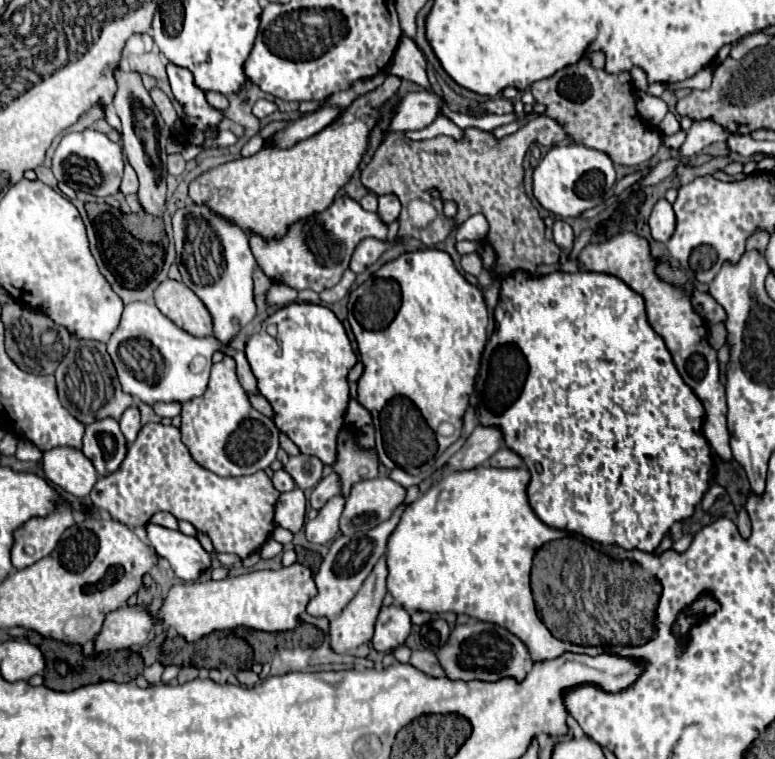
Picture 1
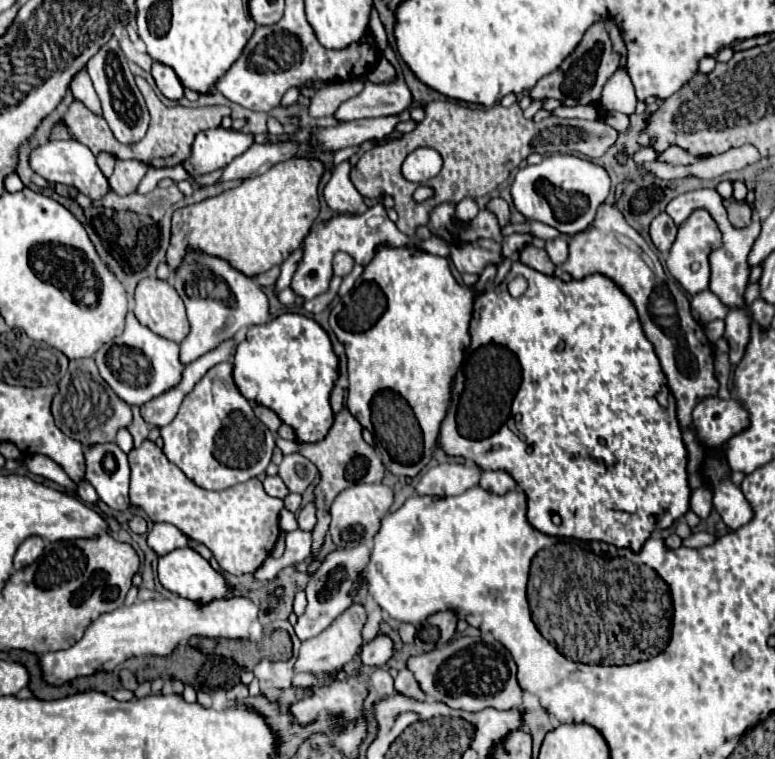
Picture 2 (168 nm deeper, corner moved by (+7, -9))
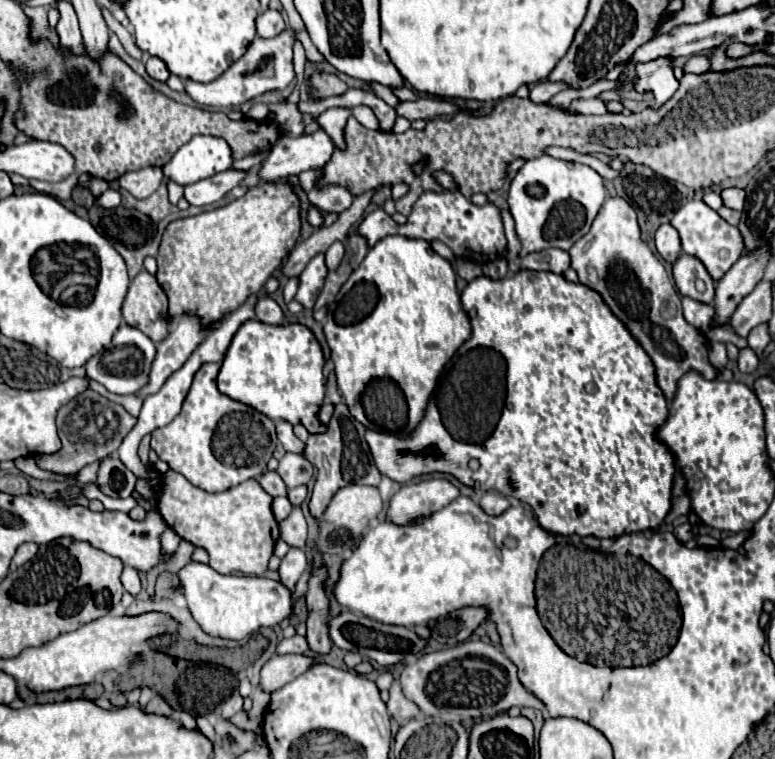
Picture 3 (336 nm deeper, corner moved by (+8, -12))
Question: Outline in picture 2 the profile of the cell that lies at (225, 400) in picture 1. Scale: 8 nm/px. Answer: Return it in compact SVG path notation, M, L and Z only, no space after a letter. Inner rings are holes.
M229 361L217 363L213 369L209 369L205 377L193 387L193 391L183 399L177 417L159 431L165 443L163 453L167 455L167 459L175 463L195 485L215 491L263 475L275 447L275 435L265 425L261 425L261 421L253 413L251 403L241 395L241 391L233 383L233 365Z

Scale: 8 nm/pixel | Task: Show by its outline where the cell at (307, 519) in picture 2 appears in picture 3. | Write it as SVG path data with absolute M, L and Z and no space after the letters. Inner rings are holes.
M294 508L286 520L280 522L280 538L286 540L290 546L304 548L306 546L306 520L300 512L300 508Z

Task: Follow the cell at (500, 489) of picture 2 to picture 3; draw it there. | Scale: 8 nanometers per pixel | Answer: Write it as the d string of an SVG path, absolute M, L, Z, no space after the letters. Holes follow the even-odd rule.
M484 492L482 500L480 500L480 506L486 514L500 514L500 512L510 508L510 502L508 502L506 496L502 496L498 492Z

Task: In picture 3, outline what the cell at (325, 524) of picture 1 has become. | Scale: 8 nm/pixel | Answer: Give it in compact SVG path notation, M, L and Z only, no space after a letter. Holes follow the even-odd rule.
M292 546L288 550L288 554L282 558L282 564L280 564L280 582L288 588L288 590L294 590L294 584L298 582L298 578L302 576L302 572L306 570L308 566L308 560L306 560L306 552L302 548L296 548Z

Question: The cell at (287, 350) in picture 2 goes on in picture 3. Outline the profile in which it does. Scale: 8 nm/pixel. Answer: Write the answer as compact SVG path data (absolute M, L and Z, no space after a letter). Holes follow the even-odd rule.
M246 320L234 334L224 356L218 390L272 420L304 424L310 434L326 432L326 424L318 418L326 392L324 354L316 336L304 324L270 326L258 320Z

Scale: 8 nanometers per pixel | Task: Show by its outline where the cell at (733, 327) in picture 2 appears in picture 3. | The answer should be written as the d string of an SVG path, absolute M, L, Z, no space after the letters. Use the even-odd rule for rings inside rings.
M742 348L738 354L738 368L742 372L754 372L758 366L758 356L752 352L752 348Z

